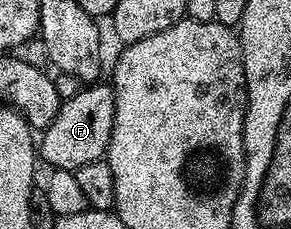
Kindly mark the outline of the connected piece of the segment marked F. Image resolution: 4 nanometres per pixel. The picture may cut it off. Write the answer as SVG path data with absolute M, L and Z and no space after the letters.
M87 84L71 99L60 101L53 124L42 131L37 142L37 150L48 162L48 167L57 170L76 170L81 164L100 161L109 148L113 136L113 116L115 115L115 92L107 84Z

